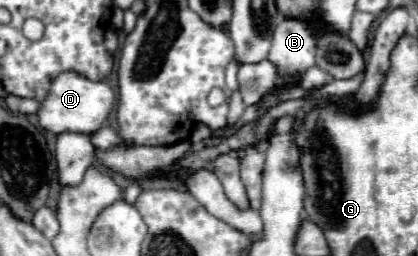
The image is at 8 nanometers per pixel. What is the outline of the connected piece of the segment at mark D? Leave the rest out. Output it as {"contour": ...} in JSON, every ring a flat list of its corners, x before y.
{"contour":[[62,72,52,80,50,90,46,98,40,102,36,116,38,124,52,134,62,134,66,130,88,134,96,132,106,124,112,106,114,106,114,92,106,82,94,82,78,72]]}

